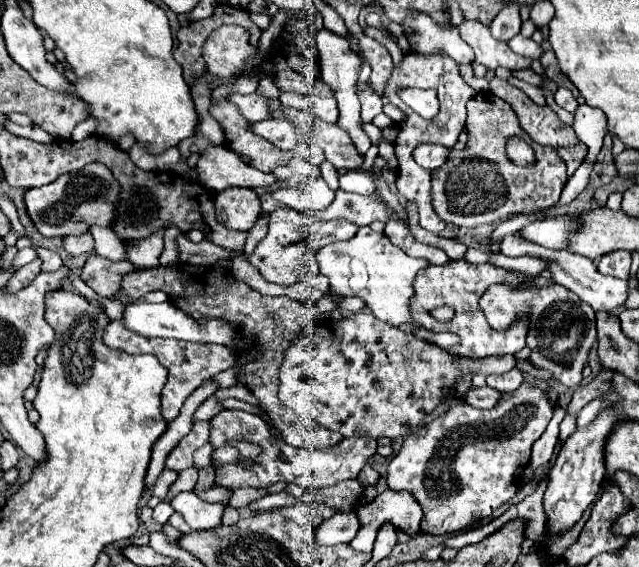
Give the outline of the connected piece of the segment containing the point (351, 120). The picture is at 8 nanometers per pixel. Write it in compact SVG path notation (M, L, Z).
M322 27L320 31L316 31L316 47L320 51L320 65L322 65L322 79L334 89L334 97L338 101L338 109L340 109L340 117L338 117L338 127L344 129L354 145L358 147L358 151L364 155L372 141L370 137L362 131L362 119L360 119L360 101L358 101L358 95L356 95L356 79L358 79L358 73L360 73L360 65L362 61L354 55L354 51L350 49L348 41L338 37L336 33L328 31L326 27Z

